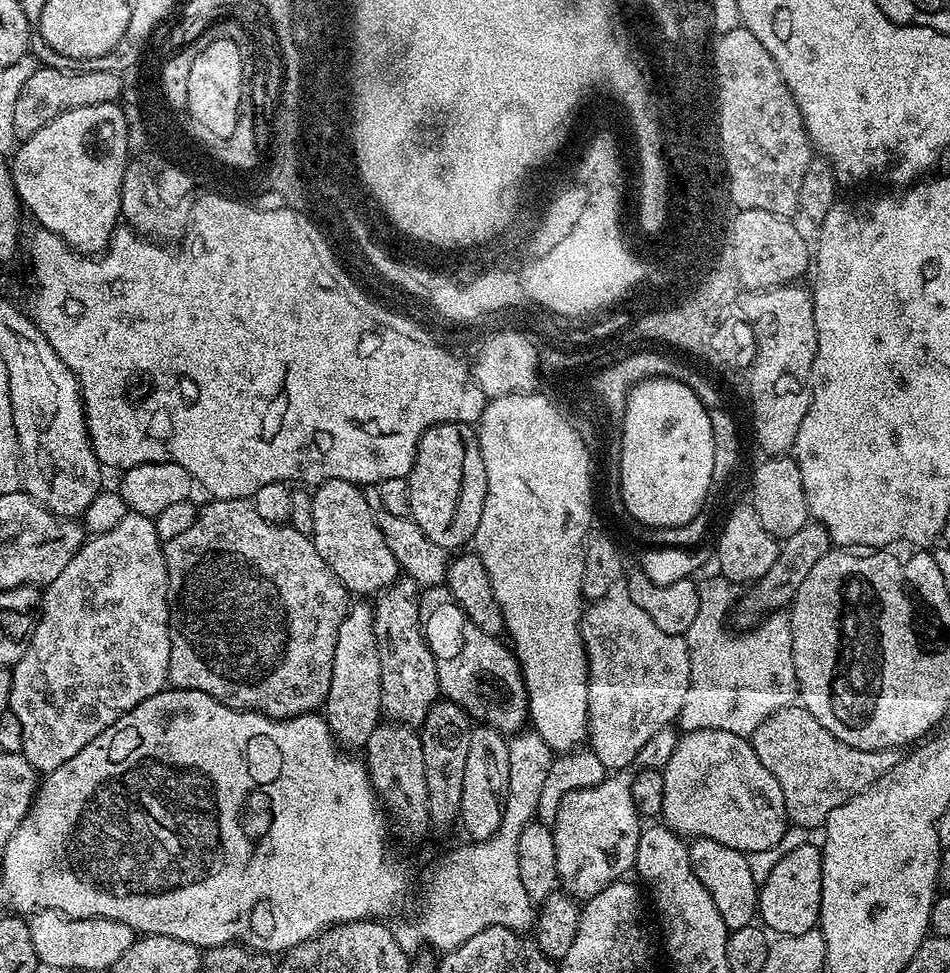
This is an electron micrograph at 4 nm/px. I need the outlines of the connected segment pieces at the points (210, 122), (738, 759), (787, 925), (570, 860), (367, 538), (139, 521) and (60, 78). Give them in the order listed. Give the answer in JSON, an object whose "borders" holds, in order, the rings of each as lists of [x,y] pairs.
{"borders":[[[[232,40],[210,42],[194,58],[190,82],[186,82],[187,111],[199,124],[205,125],[211,135],[234,137],[238,125],[240,103],[243,102],[240,82],[238,46]]],[[[709,728],[684,732],[662,771],[666,791],[662,794],[660,816],[666,827],[681,838],[710,838],[747,854],[775,846],[790,825],[782,786],[778,786],[778,778],[762,766],[762,758],[754,754],[751,739]]],[[[809,842],[792,849],[771,871],[769,878],[758,888],[758,916],[763,927],[776,936],[806,934],[806,930],[817,927],[822,906],[822,852],[815,843]]],[[[616,770],[605,775],[604,780],[594,786],[579,788],[566,794],[566,798],[562,798],[562,806],[558,806],[558,814],[550,831],[554,838],[554,854],[560,875],[559,887],[577,901],[594,898],[594,894],[606,890],[606,886],[610,886],[615,880],[627,877],[636,862],[638,838],[642,831],[642,818],[632,797],[632,776],[627,771]]],[[[326,480],[323,484],[315,485],[312,492],[314,526],[311,532],[312,541],[322,554],[326,566],[337,578],[344,583],[349,593],[360,598],[368,598],[368,595],[379,594],[385,588],[396,581],[398,577],[398,565],[394,554],[390,552],[390,546],[386,546],[386,538],[382,538],[382,530],[378,530],[378,522],[372,513],[370,502],[366,502],[364,488],[359,484],[351,484],[345,480]]],[[[128,510],[113,529],[85,539],[84,545],[74,554],[74,558],[70,558],[70,562],[66,562],[62,574],[58,574],[58,578],[54,578],[54,582],[50,582],[43,589],[36,629],[22,654],[22,658],[11,669],[12,685],[10,686],[8,707],[22,726],[23,756],[35,766],[37,773],[47,774],[58,770],[58,766],[62,766],[62,762],[70,762],[70,758],[74,758],[74,754],[78,754],[78,750],[82,750],[82,746],[94,742],[94,738],[98,738],[98,734],[102,734],[107,728],[114,726],[114,722],[118,722],[118,718],[122,718],[127,712],[134,710],[134,706],[146,702],[146,698],[150,698],[154,694],[165,691],[168,684],[169,666],[168,571],[164,561],[164,545],[156,532],[156,522],[153,517],[143,516]]],[[[38,66],[30,78],[26,78],[26,83],[18,93],[18,102],[14,102],[14,134],[17,141],[29,140],[46,122],[66,114],[70,110],[78,110],[82,106],[98,106],[99,104],[114,104],[121,99],[122,89],[120,90],[121,73],[111,72],[110,70],[90,70],[89,72],[63,72],[53,68]]]]}

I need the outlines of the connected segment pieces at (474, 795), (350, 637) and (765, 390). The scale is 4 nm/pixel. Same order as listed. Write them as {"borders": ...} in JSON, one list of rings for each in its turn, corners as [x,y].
{"borders":[[[[487,726],[473,727],[470,734],[470,754],[466,758],[466,774],[462,778],[462,802],[458,820],[464,823],[473,841],[491,838],[502,822],[502,797],[508,784],[508,743],[505,733]]],[[[368,602],[356,603],[349,607],[342,620],[342,626],[338,628],[330,694],[325,698],[322,709],[337,745],[348,750],[363,749],[370,734],[374,734],[374,730],[382,723],[382,679],[379,677],[381,667],[375,642],[373,605]]],[[[803,283],[784,284],[781,288],[766,288],[763,292],[748,292],[741,295],[740,310],[745,324],[748,325],[751,335],[754,337],[754,359],[750,365],[750,375],[748,380],[748,392],[752,395],[752,428],[756,431],[756,444],[764,451],[765,457],[782,456],[791,453],[796,447],[798,438],[798,426],[802,426],[802,418],[806,418],[806,410],[810,410],[812,401],[812,367],[816,357],[816,327],[814,326],[814,302],[812,301],[811,291],[807,287],[803,288]]]]}

